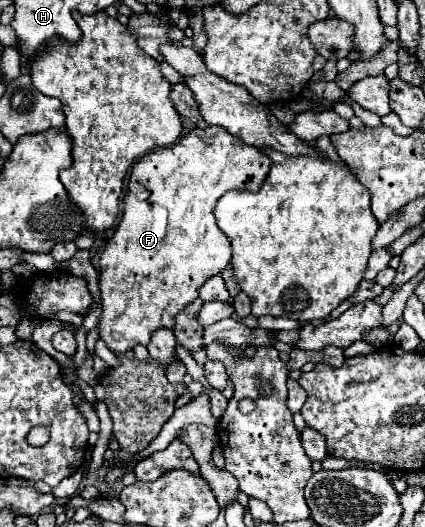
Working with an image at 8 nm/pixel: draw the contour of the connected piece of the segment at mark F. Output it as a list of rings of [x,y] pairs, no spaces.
[[[194,127],[178,143],[144,155],[130,173],[124,196],[124,215],[114,237],[100,257],[100,293],[102,315],[98,335],[108,349],[120,357],[136,345],[148,345],[156,329],[174,329],[176,315],[198,297],[198,289],[210,277],[222,273],[232,259],[228,237],[218,229],[214,207],[230,189],[258,191],[270,171],[270,157],[244,141],[228,135],[224,127]]]

